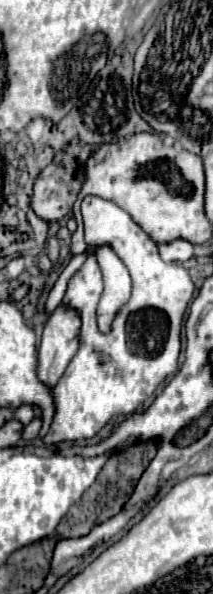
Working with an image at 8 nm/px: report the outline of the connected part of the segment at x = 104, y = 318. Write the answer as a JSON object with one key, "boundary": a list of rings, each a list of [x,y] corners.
{"boundary":[[[108,245],[96,249],[95,255],[100,266],[104,290],[97,309],[97,323],[99,331],[107,333],[109,325],[113,323],[115,315],[121,311],[121,307],[129,301],[131,295],[131,277],[127,267],[121,263],[121,259],[113,253]]]}

